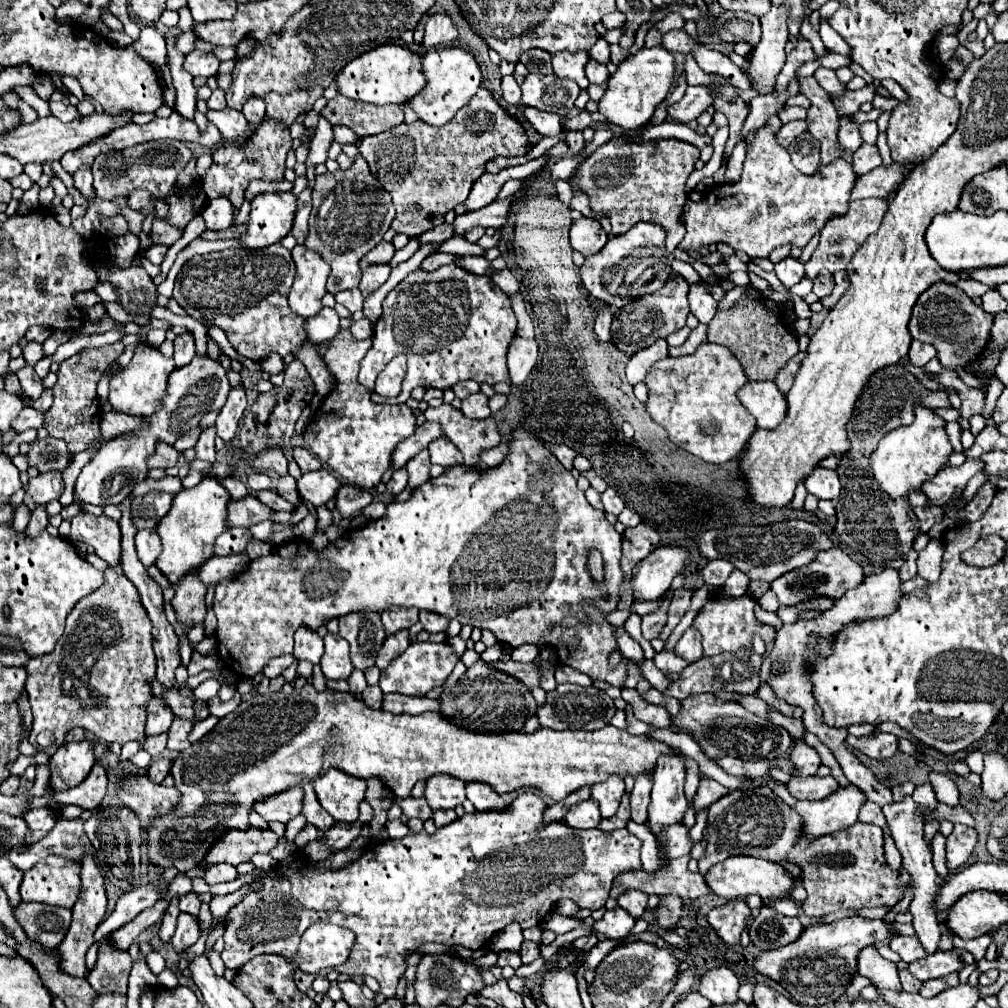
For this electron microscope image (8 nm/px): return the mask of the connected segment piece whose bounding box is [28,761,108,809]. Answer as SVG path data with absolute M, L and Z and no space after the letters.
M100 761L94 763L90 775L76 787L68 789L68 793L56 793L56 795L42 795L30 799L30 809L48 805L48 803L62 803L62 805L80 805L84 809L94 809L102 803L102 797L106 795L106 783L108 783L108 773L102 767Z

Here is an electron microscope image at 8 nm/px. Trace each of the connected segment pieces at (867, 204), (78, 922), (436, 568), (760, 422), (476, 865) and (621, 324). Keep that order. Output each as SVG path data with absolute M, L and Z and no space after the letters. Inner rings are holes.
M860 199L860 201L852 201L850 209L844 217L832 219L824 225L822 233L820 233L820 245L816 247L814 255L806 261L806 277L808 279L816 279L816 275L822 269L828 269L830 273L846 269L848 261L852 259L852 255L856 253L856 249L868 239L870 233L878 231L884 213L888 211L888 201L886 199Z
M84 853L82 857L82 891L80 891L80 897L76 901L76 905L72 907L72 923L70 923L70 929L64 937L64 941L58 945L58 953L62 957L60 961L60 967L62 971L74 975L74 977L86 977L86 963L84 963L84 955L88 951L88 947L94 943L92 939L92 933L96 929L96 925L104 919L106 915L106 885L104 885L104 877L100 875L94 859Z
M518 427L510 435L512 435L512 439L508 441L508 455L500 465L490 467L490 469L476 469L476 467L468 467L468 465L450 467L442 475L432 477L424 485L416 487L408 501L390 503L384 517L380 517L376 521L368 521L368 525L364 529L352 529L352 531L344 533L342 537L338 537L334 543L330 543L320 553L312 551L310 543L294 539L292 545L286 545L284 549L272 549L270 555L254 559L242 575L238 575L234 579L222 579L216 585L212 609L218 617L216 647L218 647L218 655L222 657L224 665L232 669L232 659L234 659L234 673L238 673L242 677L254 677L256 673L260 673L266 667L266 663L270 659L292 653L294 631L298 629L298 625L318 629L322 623L328 623L332 617L342 617L344 613L352 613L352 611L366 611L366 609L384 611L384 609L390 609L390 607L416 607L416 609L440 613L448 619L458 619L462 625L490 629L490 631L496 633L496 637L502 645L520 647L520 645L526 645L526 643L534 643L534 645L538 645L538 649L542 649L546 645L556 647L560 661L564 665L570 665L570 667L586 673L590 679L600 679L600 681L608 681L614 687L622 687L624 677L626 677L626 661L622 661L618 667L608 665L606 657L612 649L616 649L616 641L614 641L614 635L612 635L612 625L608 625L604 621L604 615L614 611L616 603L620 601L618 585L622 581L622 571L620 571L622 535L616 533L614 527L606 521L604 511L596 511L586 501L584 493L576 487L576 479L572 477L572 473L568 469L564 469L564 465L560 465L560 461L556 461L556 457L546 449L544 441L540 441L530 427ZM592 549L598 549L604 557L604 569L606 569L604 585L608 589L608 597L600 595L600 583L594 581L590 571L588 571L588 555L590 555Z
M750 381L738 393L742 405L756 417L756 425L762 429L776 429L786 419L788 401L780 393L776 383Z
M520 793L510 807L502 809L502 811L476 811L476 813L466 813L464 817L452 821L450 825L444 825L440 827L434 835L426 833L426 831L420 831L420 833L408 833L404 839L398 839L398 841L378 841L378 843L372 843L366 847L366 851L362 853L360 859L356 859L354 863L350 863L348 867L344 869L338 869L338 871L316 871L312 875L304 875L304 855L302 853L296 853L292 855L290 859L278 863L276 871L280 875L280 879L272 879L272 877L266 877L260 881L260 891L258 893L250 893L248 897L244 897L244 901L236 907L232 907L228 911L228 921L226 921L226 933L224 933L224 941L226 941L226 947L222 951L222 961L228 969L240 969L240 965L244 965L244 961L250 961L252 957L256 955L262 955L262 953L274 953L274 955L282 955L286 957L288 961L294 959L294 955L298 953L298 943L300 943L300 937L302 933L312 925L312 923L336 923L336 925L342 925L346 929L350 929L354 935L356 935L356 941L354 941L354 947L352 947L352 957L348 957L348 961L344 965L338 965L338 971L342 975L370 975L374 977L378 983L380 983L380 991L384 997L394 997L396 995L396 987L398 987L398 981L402 977L402 973L406 971L406 957L420 945L420 943L426 943L426 941L434 941L434 943L444 943L444 945L462 945L462 947L468 947L468 949L482 949L490 943L490 939L500 933L504 927L508 927L510 923L518 923L522 929L526 927L536 927L540 925L546 915L554 909L556 901L560 899L572 899L580 909L600 909L604 907L606 899L608 899L608 891L610 891L610 885L614 881L616 875L628 871L628 869L640 869L642 867L642 861L640 861L640 839L634 837L632 833L628 833L626 829L614 829L612 833L606 833L606 831L600 831L598 827L596 829L588 829L588 831L580 831L580 829L574 829L574 827L568 827L564 821L552 821L552 823L544 823L544 811L546 811L546 803L542 801L540 795L536 793Z
M670 273L668 283L654 293L646 293L642 299L628 303L622 309L614 309L614 321L612 321L612 341L616 343L616 347L626 353L626 355L634 355L636 351L640 351L642 347L652 345L654 339L658 337L668 337L670 333L682 329L686 325L686 317L690 313L688 309L688 283L678 275L678 273Z

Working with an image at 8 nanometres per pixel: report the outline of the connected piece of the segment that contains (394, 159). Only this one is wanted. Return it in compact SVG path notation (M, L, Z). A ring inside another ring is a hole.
M480 87L478 93L470 99L470 103L464 105L464 109L460 109L456 113L456 117L452 117L452 121L448 121L448 125L442 125L440 129L424 125L424 121L416 121L412 125L402 123L396 129L384 131L380 135L364 137L360 141L360 153L368 161L372 175L392 195L392 201L394 201L394 207L396 207L396 217L394 217L390 227L396 233L404 233L408 237L416 237L422 231L444 223L444 215L450 209L454 209L458 203L466 201L472 183L476 181L476 177L480 177L484 173L486 161L490 161L498 155L506 155L506 157L524 155L526 147L528 147L528 137L526 137L522 125L516 123L492 99L492 95L486 87Z

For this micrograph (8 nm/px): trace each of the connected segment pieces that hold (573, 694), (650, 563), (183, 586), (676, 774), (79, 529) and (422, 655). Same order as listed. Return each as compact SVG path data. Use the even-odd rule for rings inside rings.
M572 683L558 685L554 691L550 691L546 697L546 703L538 705L538 711L536 711L542 727L550 727L550 729L558 729L558 731L602 729L602 727L610 725L610 719L614 713L616 713L614 701L602 689L596 689L594 685L580 687L580 685L572 685Z
M658 547L654 549L636 569L632 571L634 601L656 601L668 589L672 579L682 571L688 553L680 547Z
M188 573L184 581L176 583L176 595L172 599L172 609L176 613L176 623L180 625L202 625L206 617L206 587L198 581L196 573Z
M678 753L660 755L654 767L654 787L652 801L648 807L652 833L662 831L662 827L680 823L688 801L684 797L684 777L686 761Z
M80 513L72 519L72 531L70 531L70 541L74 545L86 543L94 549L98 557L102 557L108 565L120 565L120 555L122 555L122 535L120 535L120 525L106 515L90 515L90 513Z
M410 643L410 647L396 657L380 677L382 693L402 693L402 695L418 695L422 697L432 687L442 687L452 669L458 663L458 655L454 653L450 643Z

